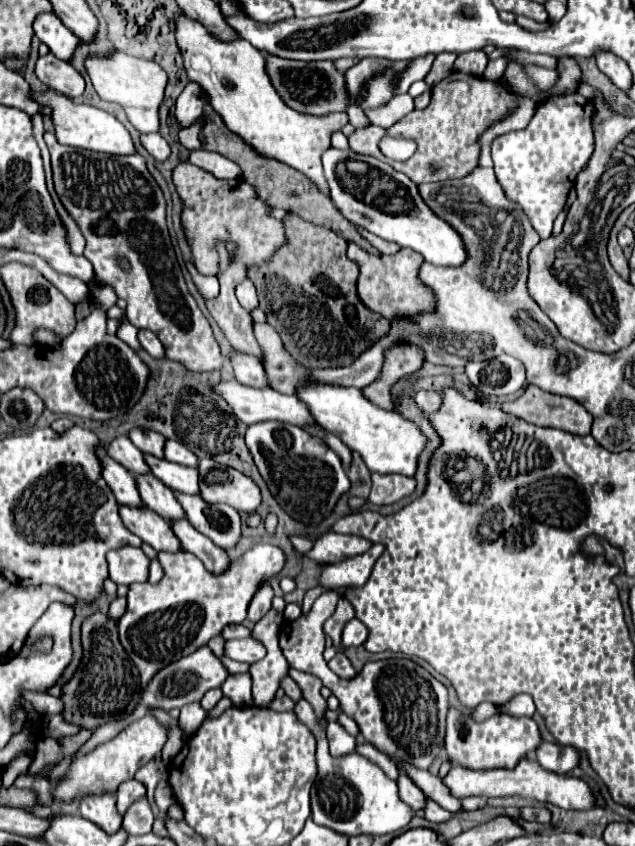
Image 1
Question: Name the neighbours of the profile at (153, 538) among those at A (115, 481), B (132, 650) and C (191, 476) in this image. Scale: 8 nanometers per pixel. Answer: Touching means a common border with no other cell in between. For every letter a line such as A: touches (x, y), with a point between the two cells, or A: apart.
A: touches (132, 507)
B: touches (171, 552)
C: apart

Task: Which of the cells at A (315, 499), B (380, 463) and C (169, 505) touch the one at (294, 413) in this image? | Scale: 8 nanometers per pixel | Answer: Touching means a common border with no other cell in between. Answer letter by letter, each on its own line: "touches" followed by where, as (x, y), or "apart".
A: touches (277, 421)
B: touches (307, 408)
C: apart

